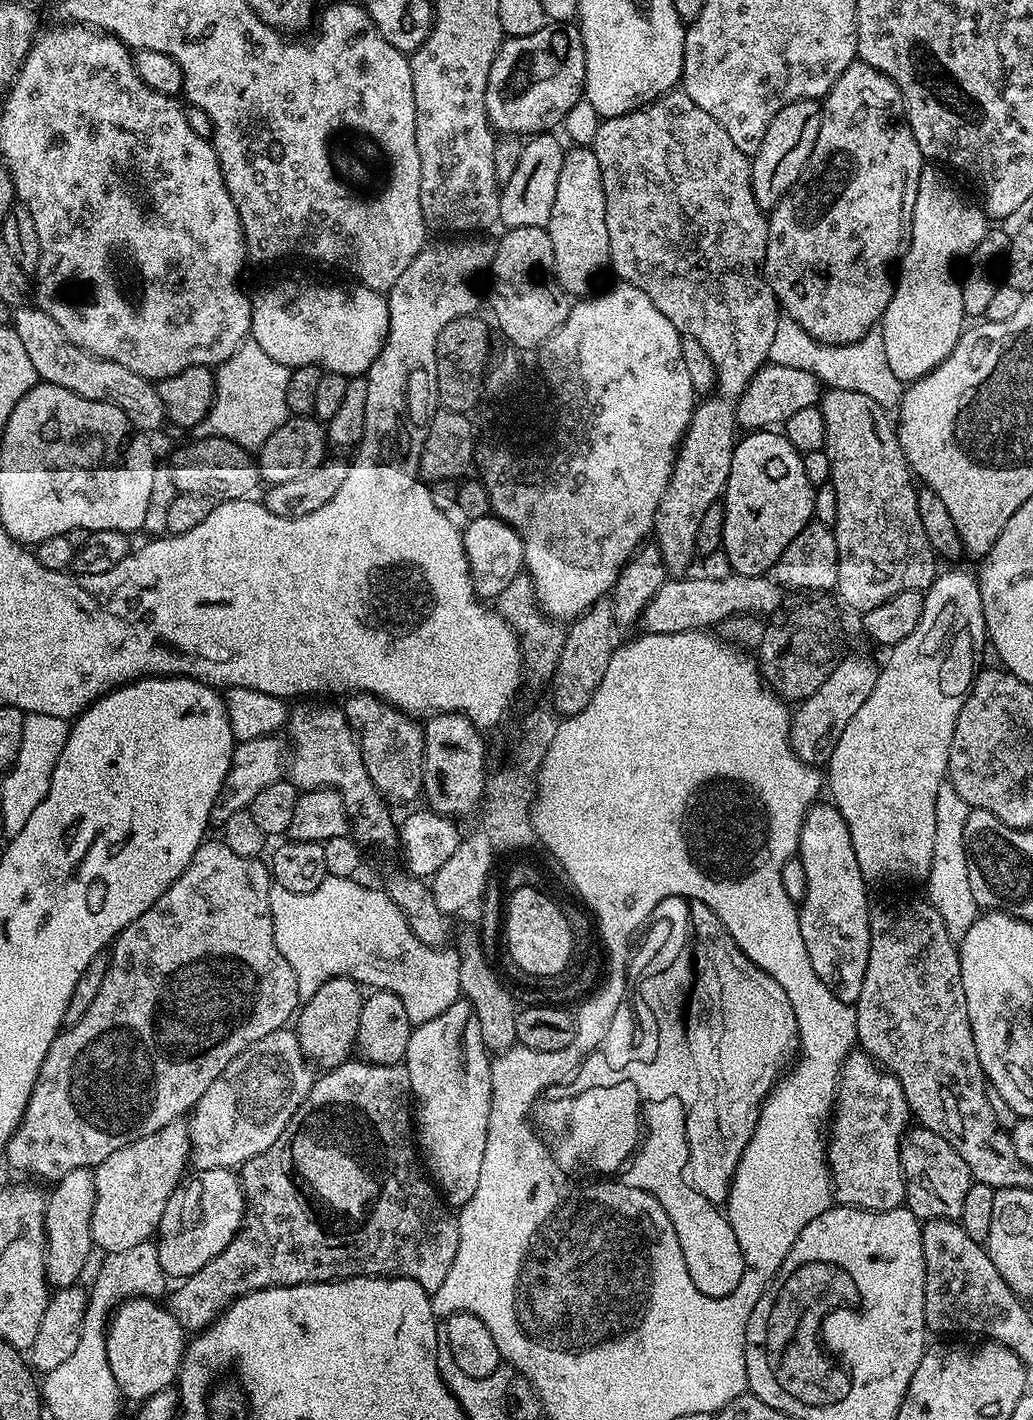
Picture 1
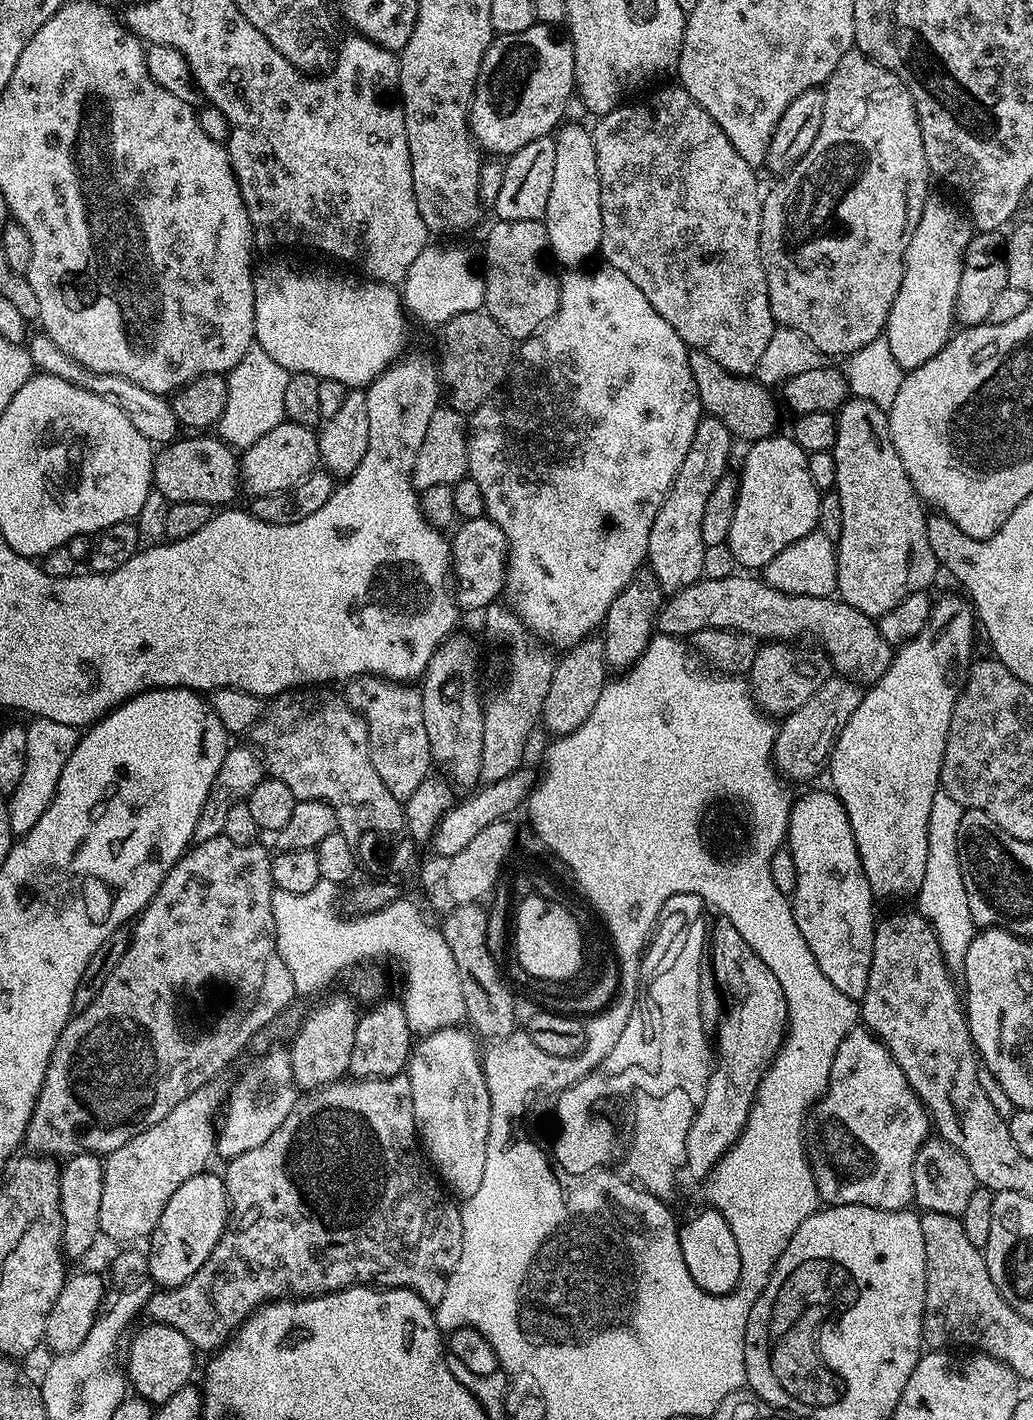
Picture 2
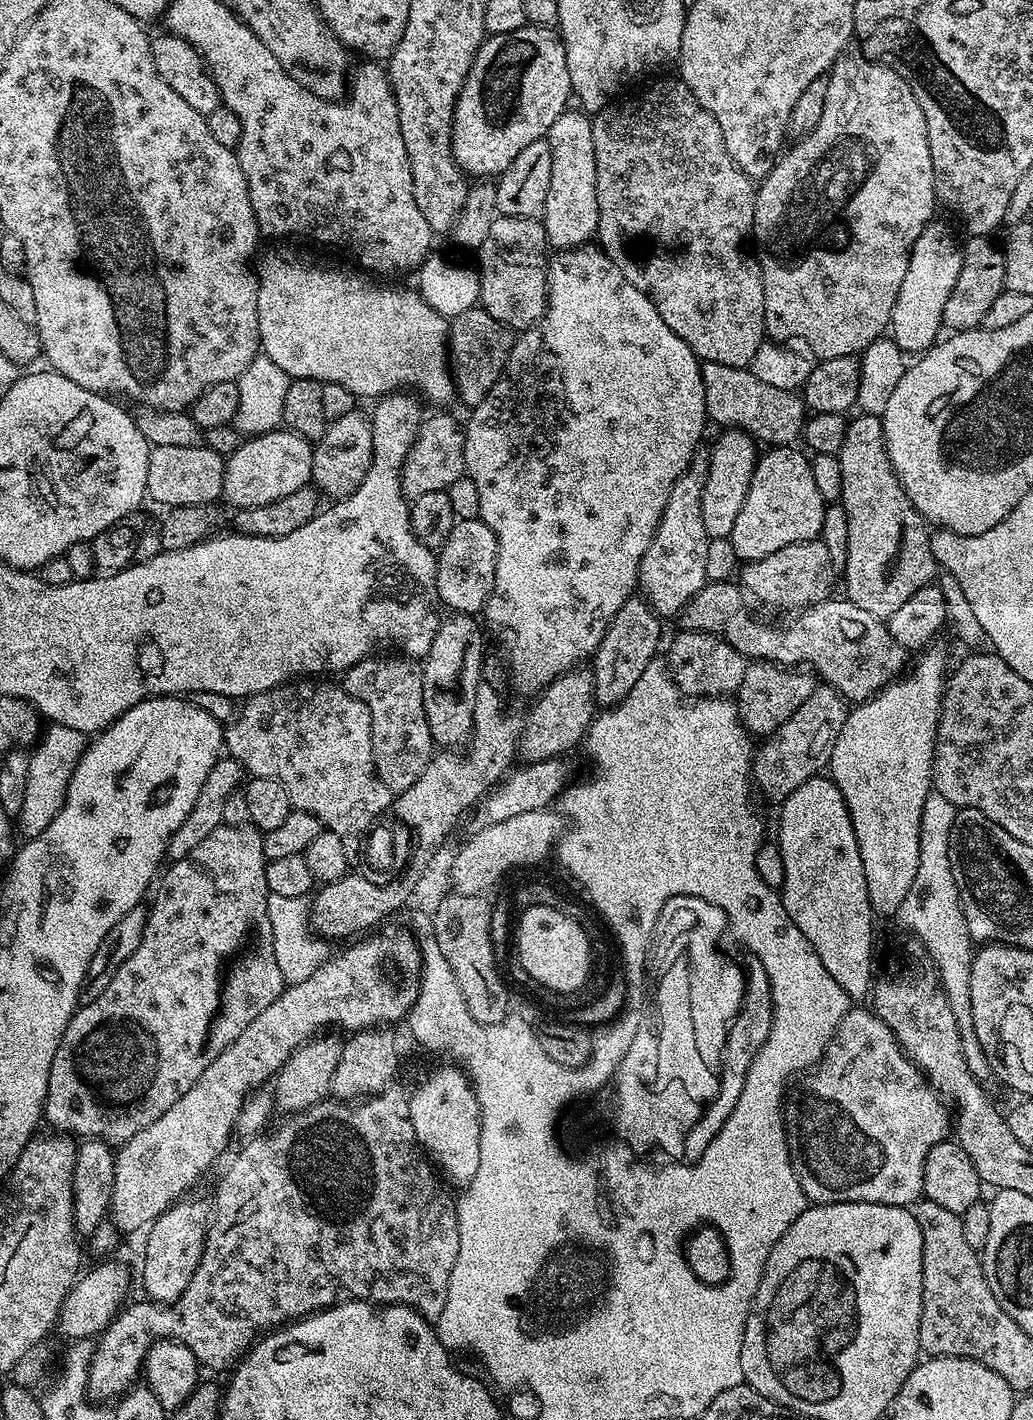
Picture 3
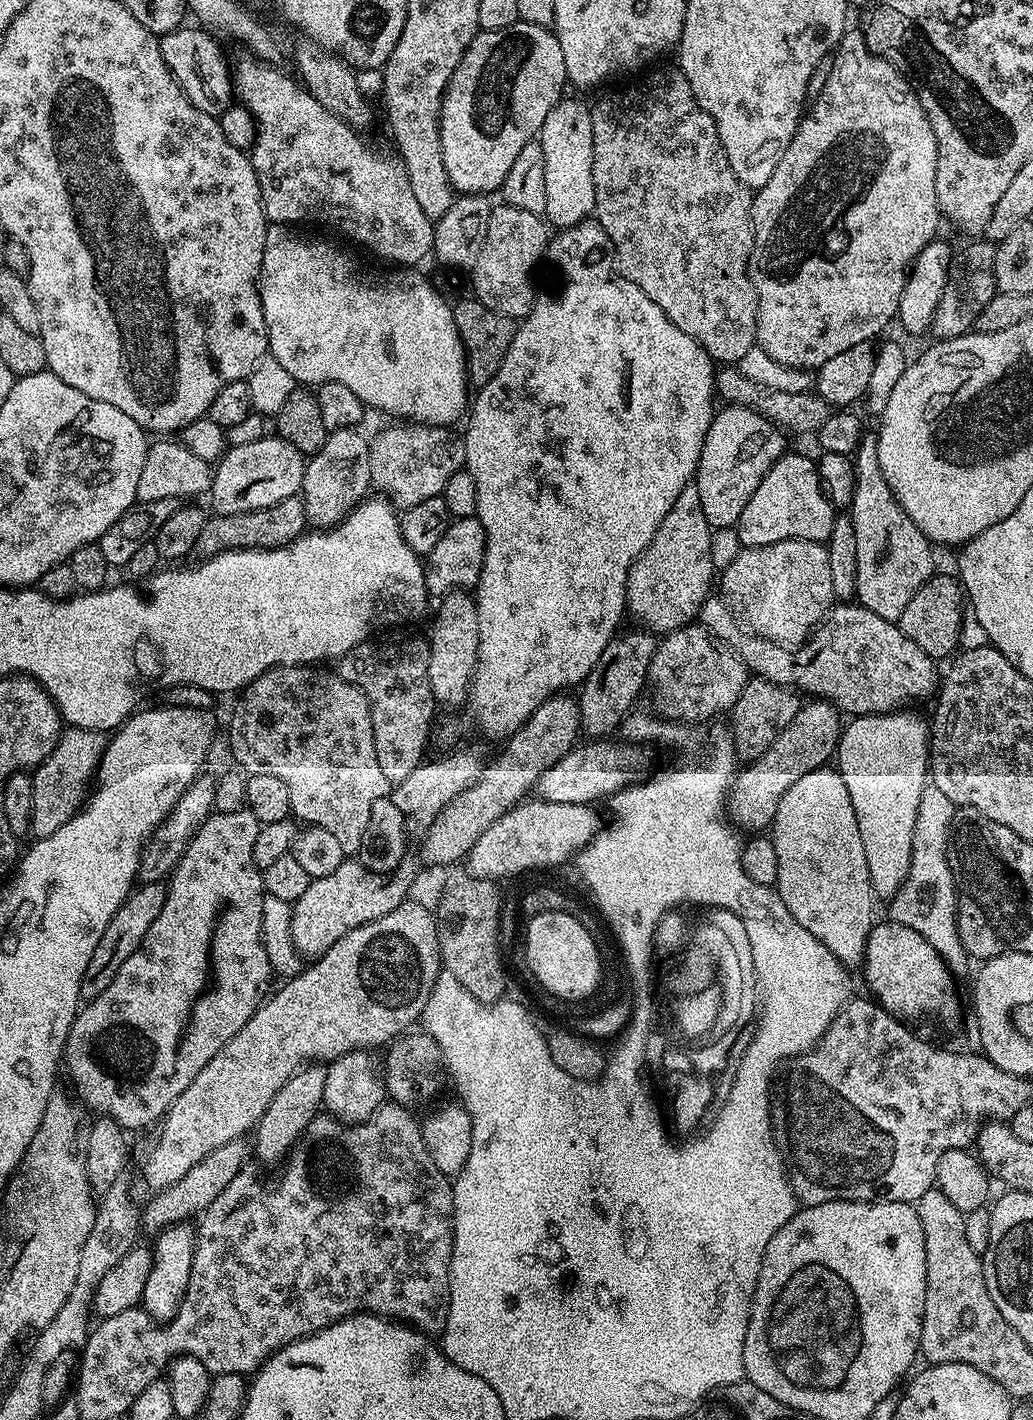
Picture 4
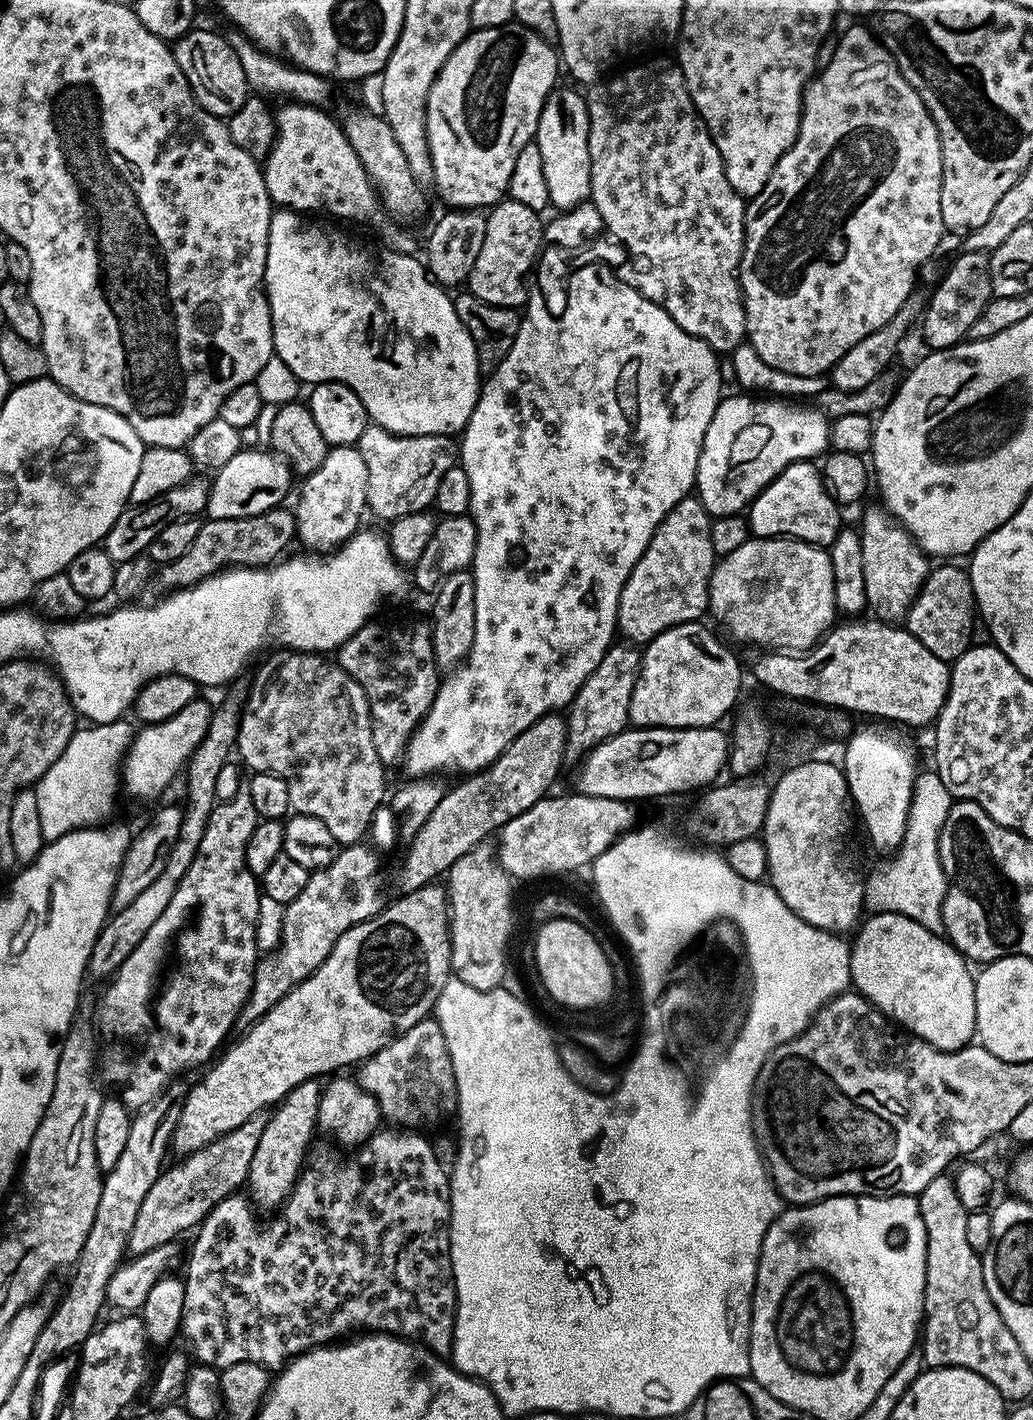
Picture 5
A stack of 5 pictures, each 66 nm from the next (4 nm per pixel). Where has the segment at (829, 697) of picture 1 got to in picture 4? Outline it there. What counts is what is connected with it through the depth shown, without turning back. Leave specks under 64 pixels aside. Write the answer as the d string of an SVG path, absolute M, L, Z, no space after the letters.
M809 699L800 707L798 714L790 718L790 726L786 726L786 730L774 738L770 750L737 771L726 805L731 823L745 833L748 831L748 834L760 834L771 829L774 814L778 814L778 802L782 802L782 794L786 794L786 790L790 790L790 786L794 786L802 774L825 767L833 759L841 731L840 709L827 700Z

